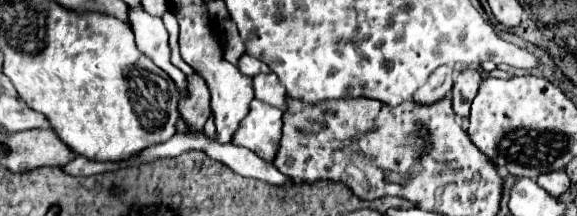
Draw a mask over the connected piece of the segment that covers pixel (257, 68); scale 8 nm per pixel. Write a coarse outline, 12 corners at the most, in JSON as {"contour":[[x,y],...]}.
{"contour":[[248,53],[240,57],[238,67],[248,77],[270,73],[266,63]]}

